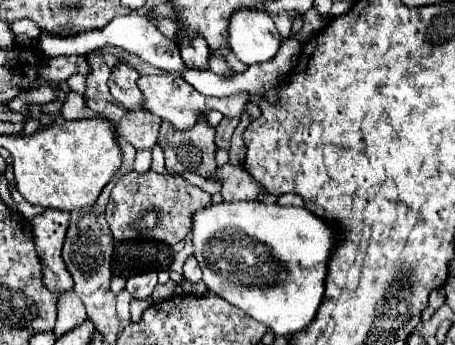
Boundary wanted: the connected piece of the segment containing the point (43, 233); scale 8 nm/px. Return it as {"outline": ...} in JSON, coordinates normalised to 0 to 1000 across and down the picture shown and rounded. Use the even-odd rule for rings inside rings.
{"outline":[[[99,609],[68,638],[68,655],[81,742],[95,771],[95,812],[103,835],[130,858],[138,841],[160,835],[156,794],[147,794],[143,759],[134,748],[134,719],[152,661],[152,614]]]}

